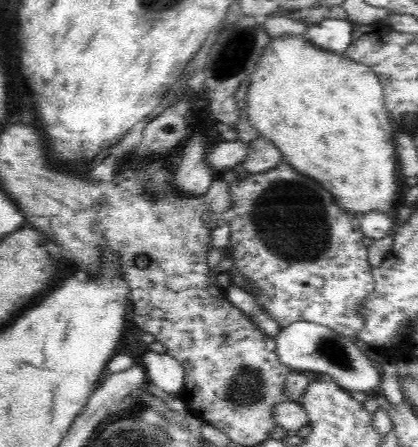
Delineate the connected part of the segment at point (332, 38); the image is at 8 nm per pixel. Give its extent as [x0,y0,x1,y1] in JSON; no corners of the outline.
[303,19,355,54]

